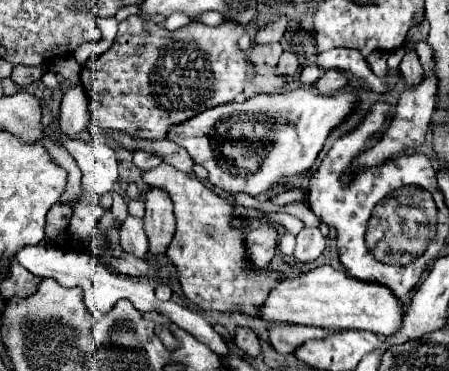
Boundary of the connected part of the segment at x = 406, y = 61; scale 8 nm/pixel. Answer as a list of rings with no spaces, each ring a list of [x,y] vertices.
[[[409,49],[407,55],[403,57],[399,71],[401,71],[407,87],[415,87],[423,79],[423,67],[421,67],[421,63],[419,63],[419,59],[417,59],[413,49]]]

